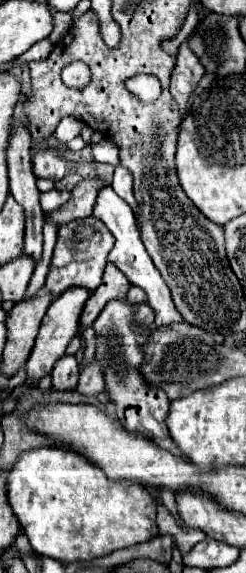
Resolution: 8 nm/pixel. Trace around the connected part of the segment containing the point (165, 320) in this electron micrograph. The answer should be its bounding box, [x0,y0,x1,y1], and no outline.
[94,187,184,327]

